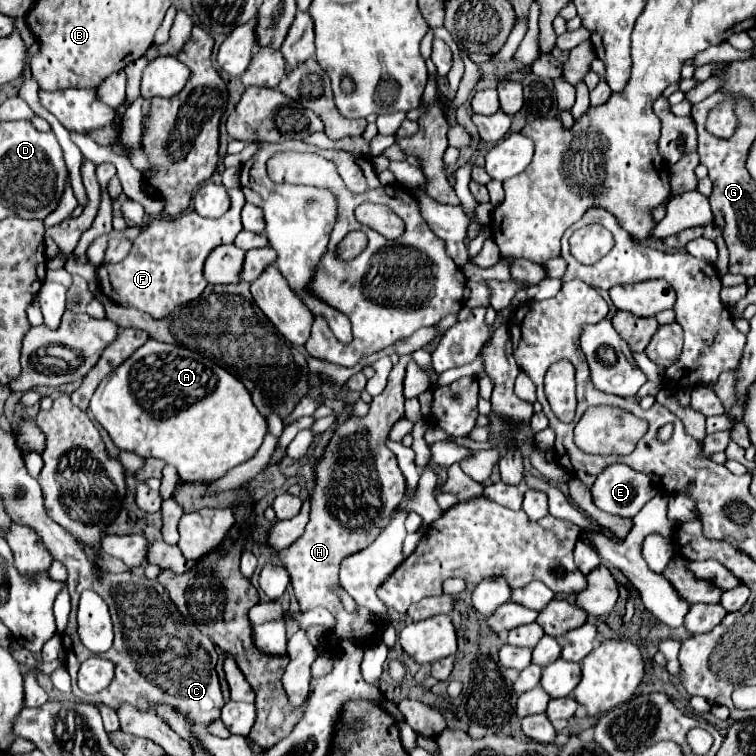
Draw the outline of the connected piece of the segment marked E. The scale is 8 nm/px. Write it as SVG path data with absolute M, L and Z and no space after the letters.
M623 463L607 465L595 479L593 503L611 515L635 517L643 505L657 495L651 479Z

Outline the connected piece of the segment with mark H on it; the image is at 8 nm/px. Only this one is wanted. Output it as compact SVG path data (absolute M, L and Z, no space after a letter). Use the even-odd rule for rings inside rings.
M403 355L399 363L393 365L385 391L373 397L371 409L365 417L349 417L345 423L335 427L335 433L327 443L323 457L315 465L315 485L309 497L311 511L305 533L297 543L279 553L279 559L291 577L291 587L301 611L325 607L335 617L335 627L331 629L327 639L327 645L331 649L341 641L353 641L361 647L367 647L379 641L385 627L383 619L389 623L407 621L407 615L397 613L395 609L387 609L383 617L365 607L357 607L353 613L345 611L341 597L331 589L339 585L341 561L369 547L391 523L393 511L405 497L405 477L397 465L395 455L387 449L385 443L391 427L405 413L403 371L409 359L409 355Z

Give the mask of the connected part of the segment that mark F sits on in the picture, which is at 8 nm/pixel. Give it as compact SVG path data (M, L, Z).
M229 189L231 209L221 219L199 217L193 213L183 213L175 219L157 219L145 227L133 241L129 255L115 265L101 265L97 269L101 291L121 307L135 307L149 313L153 319L165 319L175 307L197 299L207 281L203 277L203 263L211 249L219 243L233 243L241 227L241 209L245 197L241 189Z

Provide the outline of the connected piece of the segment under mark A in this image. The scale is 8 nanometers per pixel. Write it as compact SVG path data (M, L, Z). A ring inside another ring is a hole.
M153 339L99 383L89 409L119 449L131 451L139 457L163 459L177 469L185 483L213 483L221 479L229 469L249 461L267 435L267 421L257 411L249 391L239 379L195 351Z

